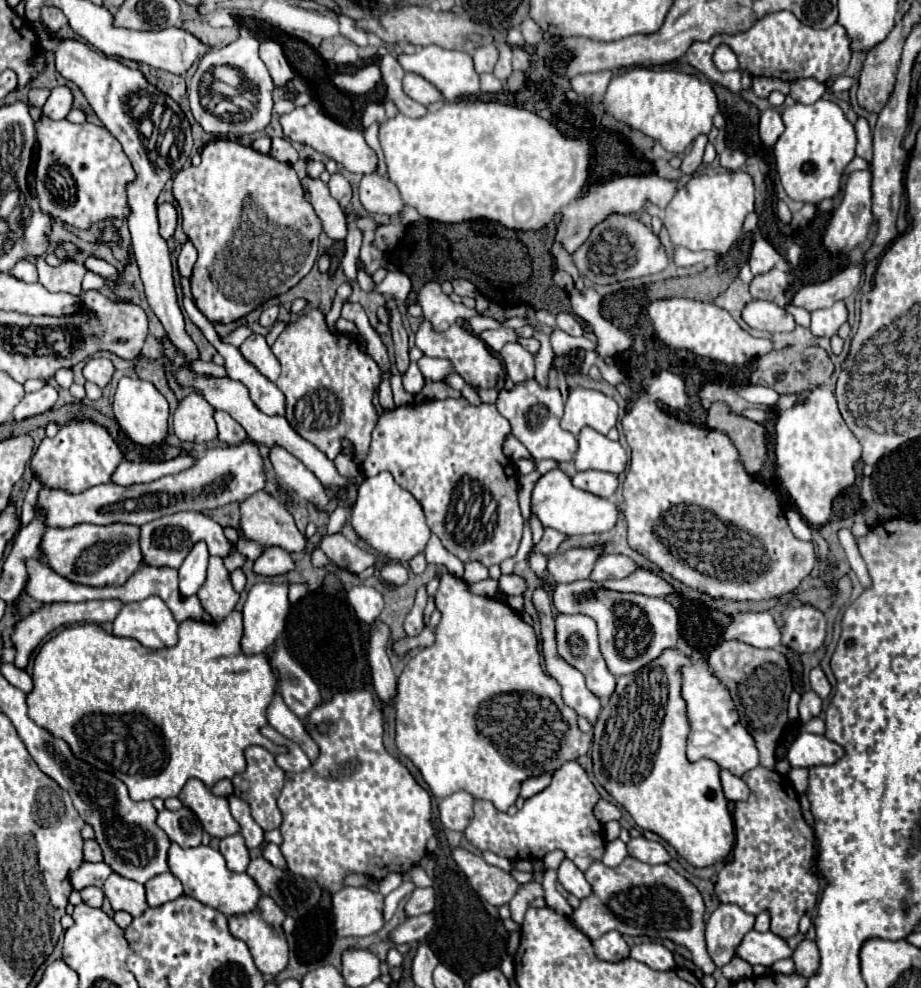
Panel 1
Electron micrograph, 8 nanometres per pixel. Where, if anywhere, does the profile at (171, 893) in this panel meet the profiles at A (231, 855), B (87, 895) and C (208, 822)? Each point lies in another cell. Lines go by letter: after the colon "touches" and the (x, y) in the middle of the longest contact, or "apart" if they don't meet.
A: apart
B: apart
C: apart

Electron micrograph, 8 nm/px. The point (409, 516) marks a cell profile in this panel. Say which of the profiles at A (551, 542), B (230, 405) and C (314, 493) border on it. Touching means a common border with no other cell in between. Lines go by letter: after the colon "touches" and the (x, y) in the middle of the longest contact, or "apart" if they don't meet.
A: apart
B: touches (354, 499)
C: apart

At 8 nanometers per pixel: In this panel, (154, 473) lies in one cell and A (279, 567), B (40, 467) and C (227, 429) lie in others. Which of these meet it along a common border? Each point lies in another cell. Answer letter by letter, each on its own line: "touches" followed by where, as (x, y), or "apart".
A: apart
B: touches (114, 469)
C: apart

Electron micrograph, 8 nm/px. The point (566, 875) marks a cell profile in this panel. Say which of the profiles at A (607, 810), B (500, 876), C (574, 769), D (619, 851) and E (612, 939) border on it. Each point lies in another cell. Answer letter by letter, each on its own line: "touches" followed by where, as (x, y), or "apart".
A: apart
B: apart
C: touches (575, 864)
D: apart
E: apart

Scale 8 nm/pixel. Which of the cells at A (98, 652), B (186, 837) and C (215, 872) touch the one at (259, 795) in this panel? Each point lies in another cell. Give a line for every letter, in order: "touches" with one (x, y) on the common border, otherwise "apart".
A: touches (245, 760)
B: apart
C: apart

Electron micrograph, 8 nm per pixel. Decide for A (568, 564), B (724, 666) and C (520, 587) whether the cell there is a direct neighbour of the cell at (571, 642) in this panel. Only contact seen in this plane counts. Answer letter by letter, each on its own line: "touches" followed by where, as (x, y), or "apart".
A: apart
B: apart
C: apart

